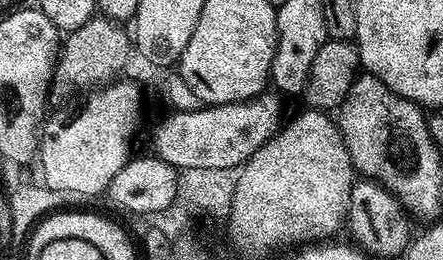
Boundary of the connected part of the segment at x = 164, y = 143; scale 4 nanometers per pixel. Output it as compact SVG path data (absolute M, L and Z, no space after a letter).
M263 92L256 98L249 98L243 102L229 102L228 104L220 104L219 106L205 105L200 111L177 111L171 113L171 118L166 118L158 126L158 131L154 134L154 150L153 153L157 157L162 158L168 164L172 164L174 169L181 171L188 168L236 168L237 166L245 166L253 154L260 148L264 148L264 144L268 144L268 140L272 140L272 136L277 134L280 127L283 125L284 117L282 118L282 102L283 99L274 92Z

